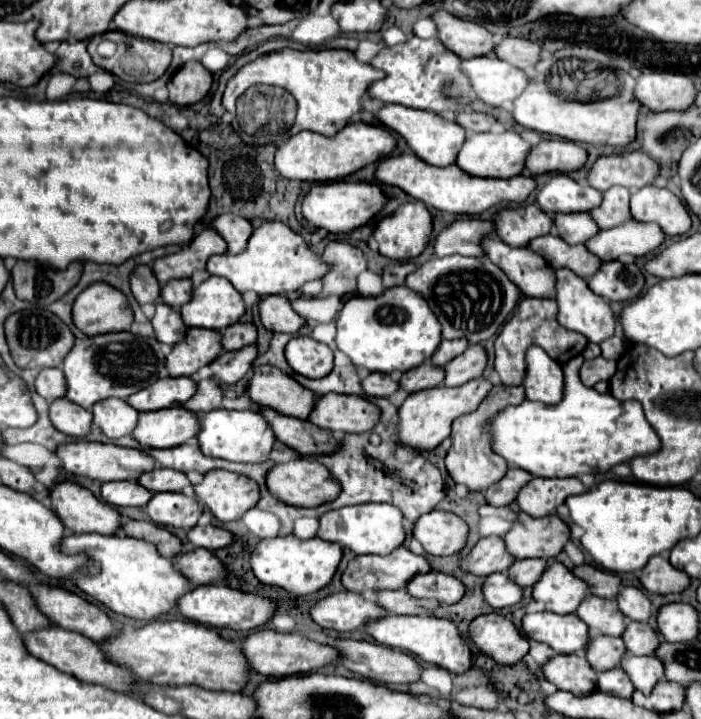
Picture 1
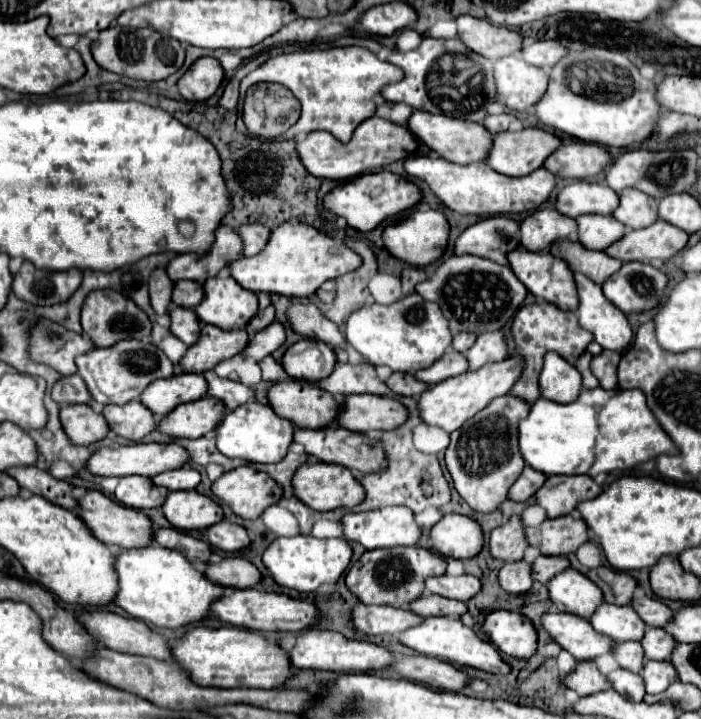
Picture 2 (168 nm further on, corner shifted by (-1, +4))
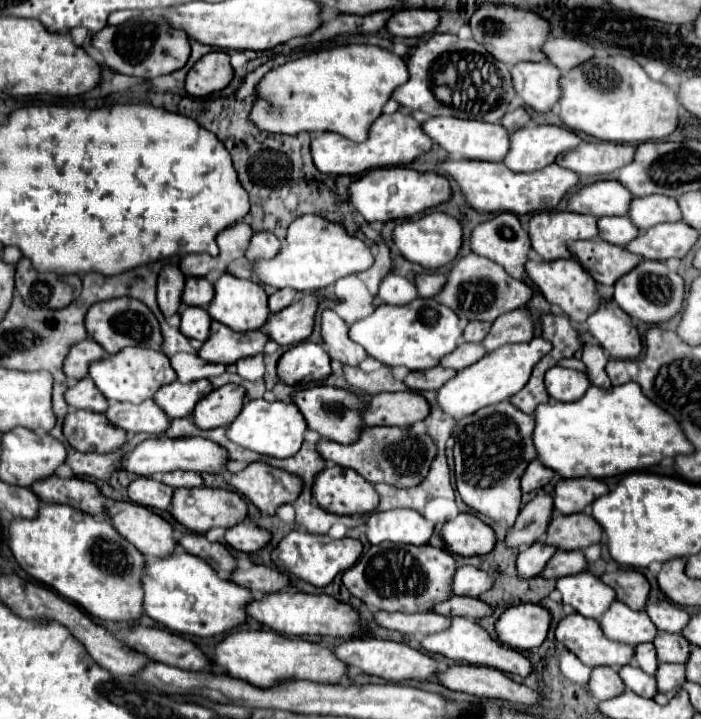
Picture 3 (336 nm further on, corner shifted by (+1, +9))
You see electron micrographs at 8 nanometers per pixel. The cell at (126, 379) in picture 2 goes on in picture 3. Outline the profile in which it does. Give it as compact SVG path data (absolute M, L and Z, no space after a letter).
M126 347L118 355L108 355L106 359L90 365L90 377L94 379L96 387L102 395L110 401L128 401L128 403L142 403L152 399L154 393L172 381L176 381L176 371L170 365L170 359L162 351L154 349L140 349L140 347Z

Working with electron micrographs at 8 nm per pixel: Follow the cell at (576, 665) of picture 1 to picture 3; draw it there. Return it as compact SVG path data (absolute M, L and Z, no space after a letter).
M596 667L592 671L590 683L588 683L588 691L598 699L598 701L606 701L606 699L614 699L616 695L624 693L624 685L622 679L618 675L616 669L612 667Z

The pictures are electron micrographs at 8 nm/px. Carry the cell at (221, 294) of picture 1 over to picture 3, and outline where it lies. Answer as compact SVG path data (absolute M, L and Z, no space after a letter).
M224 273L216 283L214 283L216 295L212 299L212 303L208 305L208 313L212 319L224 323L226 327L234 329L234 331L252 331L252 329L260 329L268 317L270 317L270 309L268 309L268 295L264 291L264 287L260 283L254 283L250 279L238 279L230 273Z

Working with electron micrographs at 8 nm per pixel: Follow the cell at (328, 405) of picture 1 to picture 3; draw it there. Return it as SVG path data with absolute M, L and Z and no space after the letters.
M414 391L380 393L370 397L362 419L366 425L396 425L408 427L424 421L430 415L428 401Z

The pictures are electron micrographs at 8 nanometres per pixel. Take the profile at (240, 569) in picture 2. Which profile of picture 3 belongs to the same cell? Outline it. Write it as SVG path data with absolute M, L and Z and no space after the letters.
M254 565L252 569L236 569L232 573L232 581L250 589L254 595L268 595L278 593L290 587L290 577L266 565Z

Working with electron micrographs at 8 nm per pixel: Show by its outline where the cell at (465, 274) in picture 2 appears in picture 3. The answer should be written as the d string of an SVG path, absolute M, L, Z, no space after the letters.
M470 253L454 261L452 271L448 273L448 283L436 299L442 301L446 307L450 307L462 321L490 321L492 323L498 315L524 307L530 301L532 293L534 291L526 283L510 277L502 267L492 263L490 259Z

